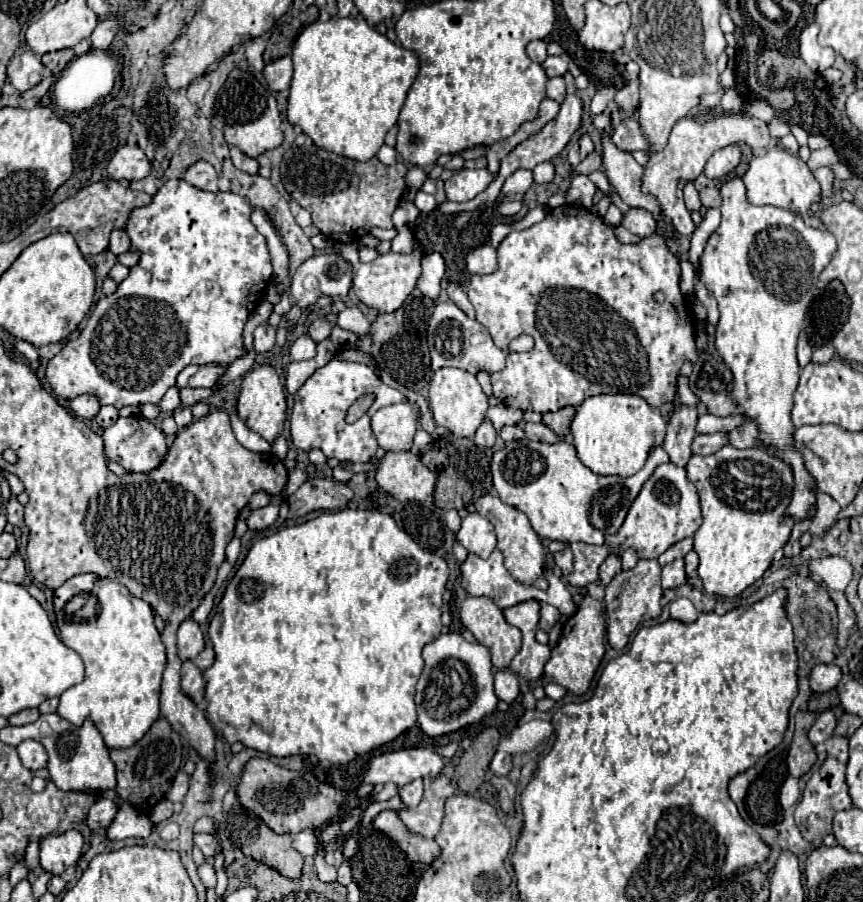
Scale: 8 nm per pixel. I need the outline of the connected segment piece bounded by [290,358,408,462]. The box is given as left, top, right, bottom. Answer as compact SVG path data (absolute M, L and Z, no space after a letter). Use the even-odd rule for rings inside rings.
M332 358L326 366L316 368L314 374L304 382L304 386L294 394L294 408L290 414L292 442L296 448L300 448L304 452L310 452L312 448L320 448L328 458L368 462L378 450L378 442L370 428L370 418L378 408L398 404L398 402L408 402L408 398L402 392L386 386L374 374L372 368L368 368L364 364ZM366 394L374 396L370 410L356 422L352 422L352 424L346 422L348 408L360 396L366 396Z

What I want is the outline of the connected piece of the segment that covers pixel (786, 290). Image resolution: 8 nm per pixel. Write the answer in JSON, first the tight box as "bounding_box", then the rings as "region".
{"bounding_box":[700,176,836,520],"region":[[[738,176],[724,182],[720,194],[722,222],[710,234],[700,256],[700,280],[712,290],[720,308],[716,350],[734,374],[732,398],[760,426],[760,442],[792,464],[796,492],[788,514],[802,520],[816,512],[816,488],[792,444],[790,410],[800,374],[796,340],[804,328],[808,304],[816,294],[818,276],[836,254],[836,238],[830,232],[806,226],[798,214],[788,210],[752,206]]]}

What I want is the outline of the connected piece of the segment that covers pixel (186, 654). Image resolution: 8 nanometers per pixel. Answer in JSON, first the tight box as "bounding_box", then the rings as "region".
{"bounding_box":[178,620,204,660],"region":[[[184,620],[178,628],[178,656],[194,660],[204,650],[204,636],[194,620]]]}

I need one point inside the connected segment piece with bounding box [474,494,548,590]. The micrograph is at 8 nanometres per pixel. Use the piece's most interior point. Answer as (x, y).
(524, 554)

